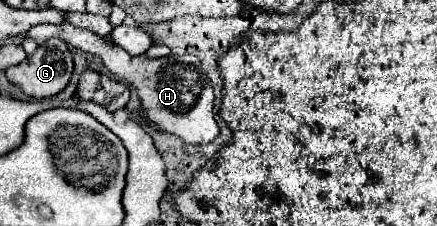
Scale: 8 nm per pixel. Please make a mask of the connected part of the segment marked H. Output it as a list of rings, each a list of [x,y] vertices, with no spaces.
[[[70,23],[38,25],[38,27],[32,27],[26,33],[26,37],[34,39],[38,45],[46,43],[50,37],[58,37],[76,49],[82,49],[82,51],[92,53],[94,57],[100,57],[100,61],[108,67],[108,71],[116,79],[126,81],[138,89],[138,97],[142,101],[142,109],[144,109],[148,121],[158,125],[158,129],[162,129],[164,133],[172,133],[190,145],[210,143],[218,137],[220,129],[218,129],[218,125],[214,121],[214,113],[212,113],[214,89],[202,77],[200,67],[198,67],[198,59],[194,55],[180,55],[180,57],[168,55],[162,59],[150,59],[146,55],[132,57],[122,47],[112,45],[106,39],[102,39],[86,29],[80,29],[76,25],[70,25]]]

